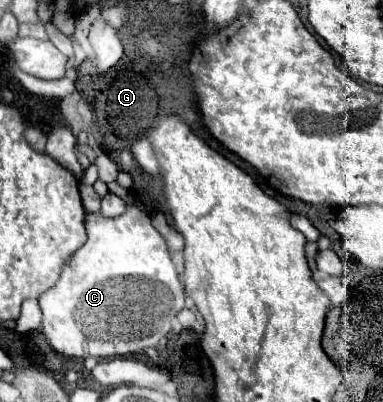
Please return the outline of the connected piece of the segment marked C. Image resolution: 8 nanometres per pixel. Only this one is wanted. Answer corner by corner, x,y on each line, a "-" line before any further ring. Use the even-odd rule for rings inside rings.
129,205
127,211
115,219
87,213
85,227
85,245
67,259
59,281
39,297
45,337
57,353
69,357
117,357
155,347
171,331
171,317
185,307
185,289
171,261
165,239
151,225
151,217
135,205

